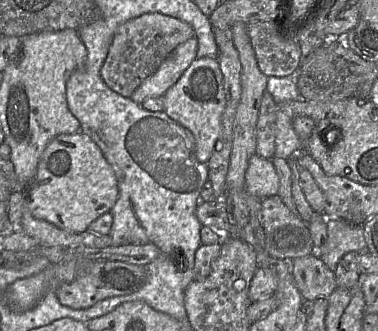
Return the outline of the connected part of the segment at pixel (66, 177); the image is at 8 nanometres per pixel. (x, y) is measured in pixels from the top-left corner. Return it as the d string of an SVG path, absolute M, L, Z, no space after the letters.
M79 131L59 135L46 147L34 178L24 187L31 213L70 233L83 233L105 213L109 213L119 198L114 170L98 145Z

